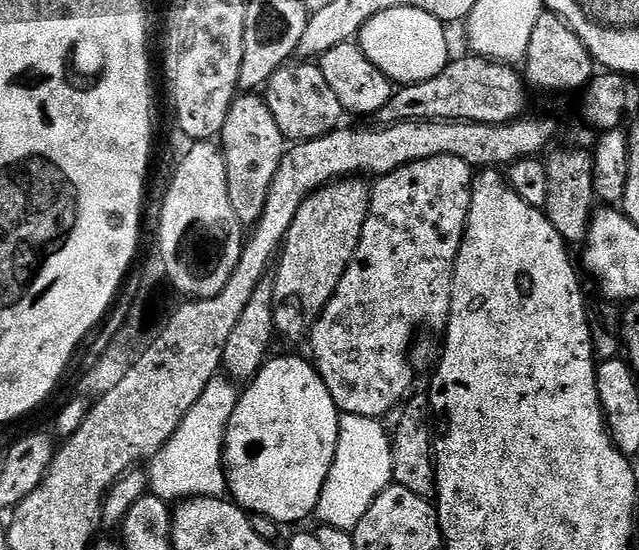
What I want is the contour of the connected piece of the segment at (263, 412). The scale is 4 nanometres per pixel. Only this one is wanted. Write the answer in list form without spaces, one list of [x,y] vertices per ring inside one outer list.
[[[300,356],[266,359],[249,388],[239,393],[224,436],[223,466],[231,499],[245,512],[265,515],[279,526],[296,524],[315,513],[338,446],[342,413],[320,373],[305,360]]]

